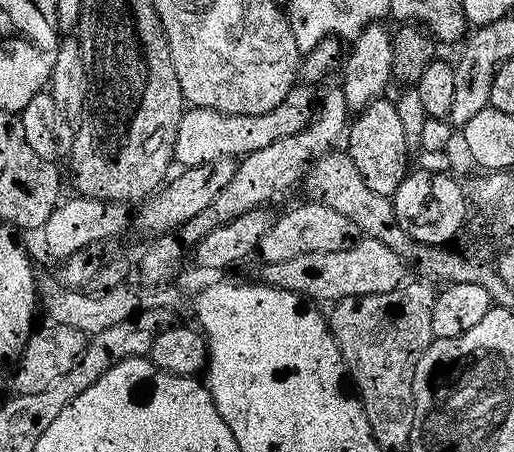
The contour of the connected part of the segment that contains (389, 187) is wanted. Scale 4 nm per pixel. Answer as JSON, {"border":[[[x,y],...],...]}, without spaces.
{"border":[[[379,98],[369,106],[361,109],[358,116],[349,121],[348,131],[344,136],[345,151],[350,153],[352,162],[356,162],[356,170],[360,170],[360,178],[368,182],[368,186],[376,194],[393,197],[406,177],[408,165],[406,155],[408,149],[404,138],[404,122],[400,122],[398,105],[393,99]]]}

